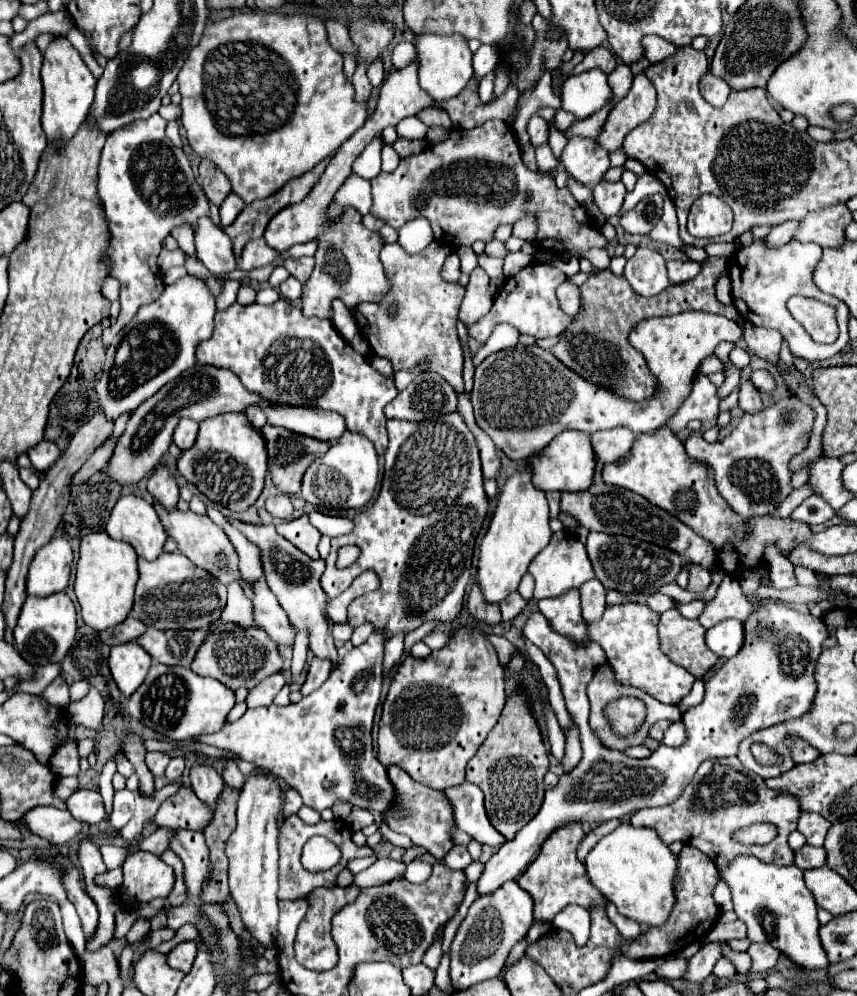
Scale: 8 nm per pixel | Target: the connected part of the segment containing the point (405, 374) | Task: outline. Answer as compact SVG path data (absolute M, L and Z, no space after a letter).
M419 363L414 369L409 371L399 371L394 373L394 383L399 391L404 390L415 377L422 375L425 370L425 363Z

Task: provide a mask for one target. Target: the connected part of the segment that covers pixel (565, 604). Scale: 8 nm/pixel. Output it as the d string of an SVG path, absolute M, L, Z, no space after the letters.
M569 589L559 597L549 597L539 601L539 611L549 619L551 627L557 633L569 635L573 641L587 641L587 627L581 617L579 607L579 591Z

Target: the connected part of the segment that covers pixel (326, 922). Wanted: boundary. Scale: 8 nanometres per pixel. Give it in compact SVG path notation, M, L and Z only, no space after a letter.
M349 885L349 887L335 887L335 889L315 889L307 899L311 903L305 919L299 925L297 931L297 939L295 939L295 959L313 971L329 971L337 965L337 947L331 939L331 917L343 909L345 905L353 903L359 895L361 887L357 885Z

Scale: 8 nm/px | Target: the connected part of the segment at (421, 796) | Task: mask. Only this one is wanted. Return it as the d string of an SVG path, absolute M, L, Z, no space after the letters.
M397 765L387 767L387 777L389 777L391 785L393 785L395 799L393 799L393 807L383 813L383 821L387 823L387 827L391 831L407 835L415 845L425 847L433 857L441 859L453 847L451 833L455 829L455 819L453 819L453 807L451 807L449 799L445 797L443 791L429 789L429 787L425 787L421 783L415 783Z

